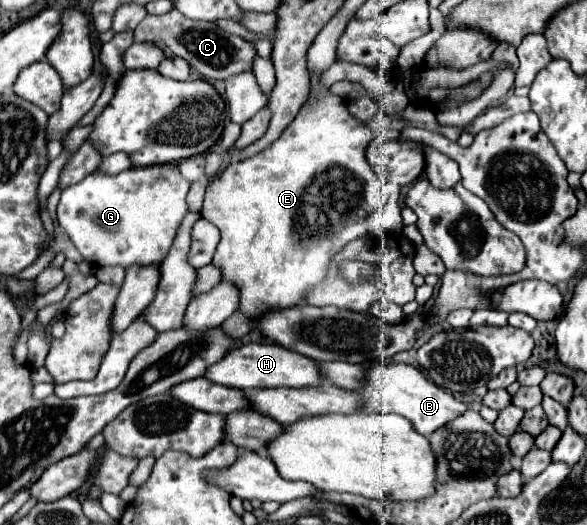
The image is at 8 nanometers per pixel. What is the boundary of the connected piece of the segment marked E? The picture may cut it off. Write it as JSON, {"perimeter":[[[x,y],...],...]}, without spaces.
{"perimeter":[[[310,74],[310,100],[282,136],[248,160],[230,162],[226,170],[208,184],[200,214],[220,230],[220,242],[212,262],[222,268],[224,280],[240,288],[238,310],[248,318],[254,320],[268,308],[302,304],[306,290],[324,280],[332,256],[368,230],[368,226],[354,224],[362,222],[382,204],[384,180],[376,176],[366,158],[368,142],[372,140],[372,130],[348,112],[344,98],[326,90],[320,76]]]}

